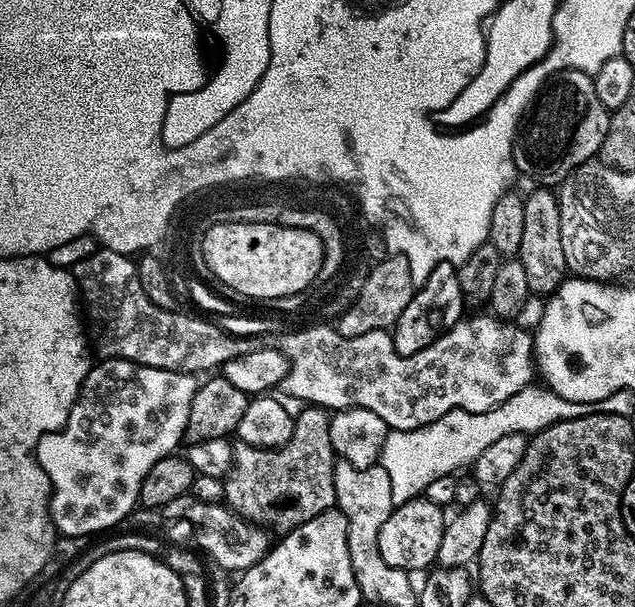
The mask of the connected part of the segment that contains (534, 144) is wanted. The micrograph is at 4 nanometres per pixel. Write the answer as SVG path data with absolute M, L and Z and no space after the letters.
M563 69L549 77L542 84L538 96L534 98L529 110L522 115L518 129L514 133L514 168L519 174L531 177L542 187L558 187L574 169L586 161L597 158L598 149L608 132L611 110L600 103L596 95L594 78L579 69Z

